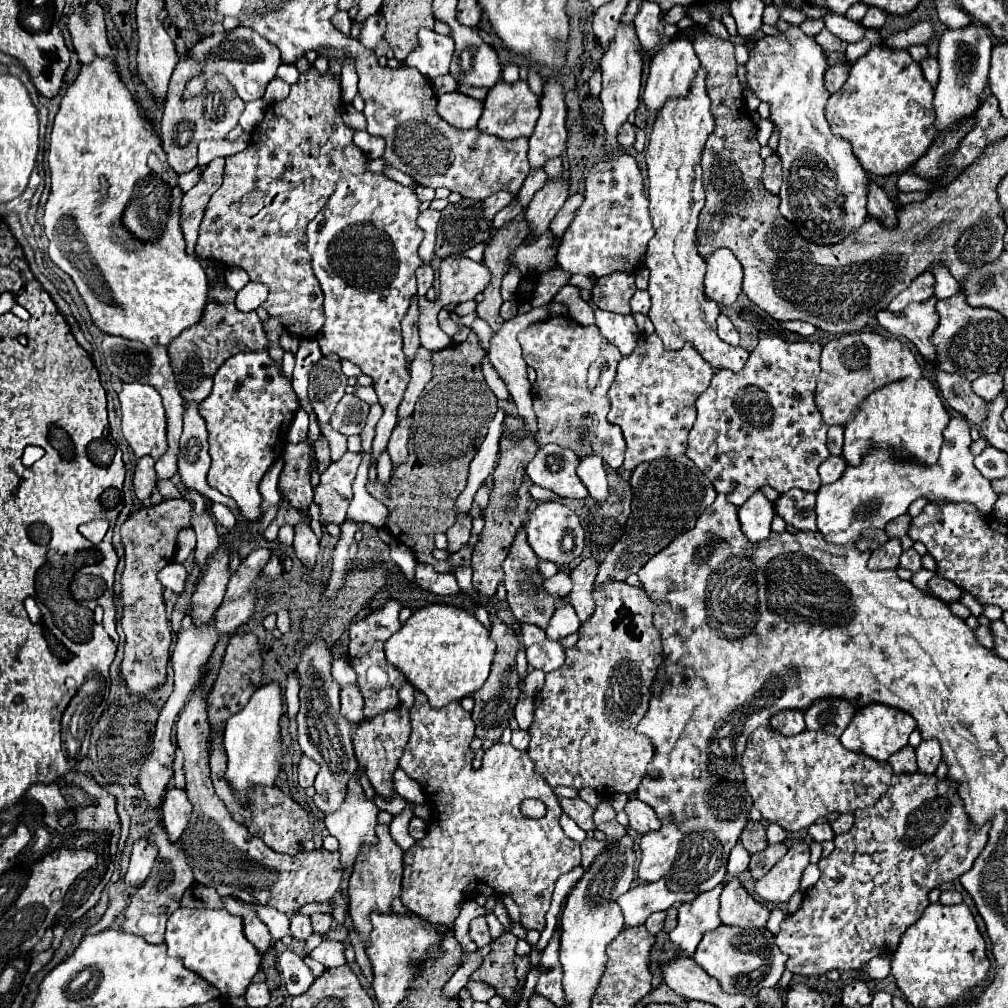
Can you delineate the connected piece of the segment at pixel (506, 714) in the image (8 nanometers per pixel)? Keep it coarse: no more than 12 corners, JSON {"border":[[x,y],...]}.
{"border":[[496,614],[496,656],[486,684],[472,694],[480,738],[498,742],[520,696],[520,640]]}

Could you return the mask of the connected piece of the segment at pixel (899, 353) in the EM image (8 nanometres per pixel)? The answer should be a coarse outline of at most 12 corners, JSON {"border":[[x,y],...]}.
{"border":[[872,332],[822,348],[816,404],[828,426],[888,382],[922,370]]}

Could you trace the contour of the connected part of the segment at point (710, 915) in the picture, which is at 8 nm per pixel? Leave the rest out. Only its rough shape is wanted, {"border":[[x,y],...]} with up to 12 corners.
{"border":[[724,882],[678,908],[670,940],[688,956],[718,916]]}

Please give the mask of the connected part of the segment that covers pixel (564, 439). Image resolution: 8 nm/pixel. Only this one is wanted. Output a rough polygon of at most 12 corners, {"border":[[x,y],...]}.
{"border":[[568,316],[518,334],[538,378],[540,446],[600,454],[626,442],[606,422],[622,354]]}

